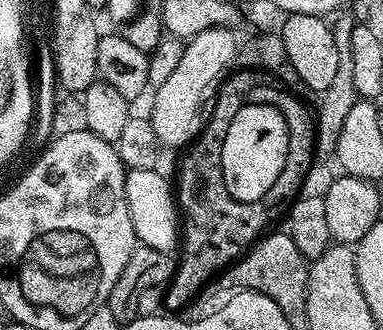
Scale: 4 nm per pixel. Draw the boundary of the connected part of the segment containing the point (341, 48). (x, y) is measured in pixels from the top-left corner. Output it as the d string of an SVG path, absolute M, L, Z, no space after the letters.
M350 16L348 18L337 18L333 19L332 29L336 40L336 52L340 52L340 61L338 61L336 76L332 80L332 84L328 84L328 88L321 91L322 103L319 104L318 108L316 107L317 138L314 146L314 162L308 168L300 185L301 193L308 196L326 194L328 188L332 188L332 184L336 184L336 180L342 174L336 156L336 140L340 140L340 128L344 128L344 119L347 118L352 104L356 104L360 100L356 92L356 84L352 84L352 52L350 51L352 28L356 22Z

